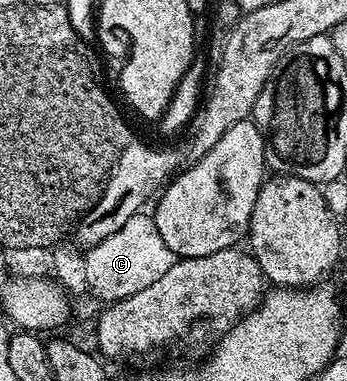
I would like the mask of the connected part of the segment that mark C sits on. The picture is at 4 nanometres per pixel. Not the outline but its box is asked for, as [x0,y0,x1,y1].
[85,211,178,303]

